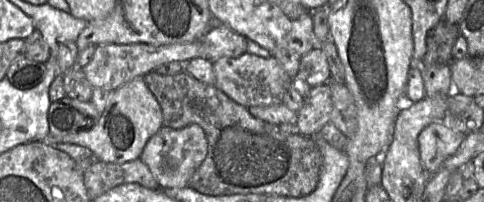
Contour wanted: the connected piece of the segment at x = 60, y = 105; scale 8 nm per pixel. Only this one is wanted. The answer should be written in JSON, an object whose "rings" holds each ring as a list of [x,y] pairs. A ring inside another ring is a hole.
{"rings":[[[64,97],[51,102],[48,110],[49,136],[61,137],[91,128],[101,113],[90,102]]]}

